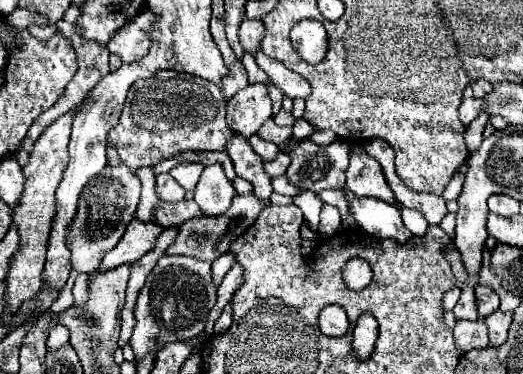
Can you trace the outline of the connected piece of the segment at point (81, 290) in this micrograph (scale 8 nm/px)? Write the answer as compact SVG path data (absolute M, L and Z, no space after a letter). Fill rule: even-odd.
M82 274L76 278L76 284L74 284L72 292L74 292L74 304L76 306L82 306L82 304L88 302L88 284L82 282Z

